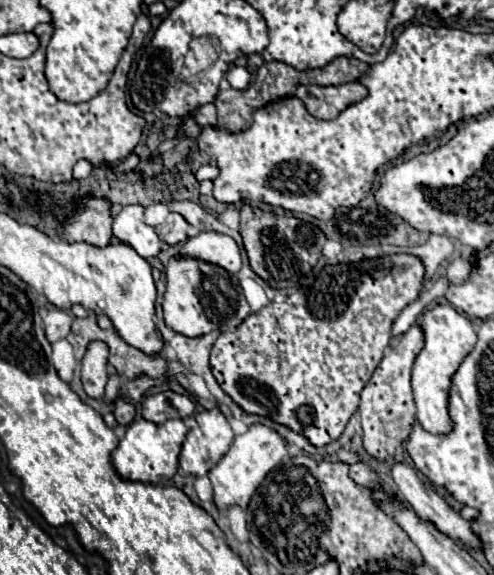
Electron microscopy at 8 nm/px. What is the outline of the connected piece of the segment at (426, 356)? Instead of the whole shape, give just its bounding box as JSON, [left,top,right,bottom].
[412,306,476,434]

